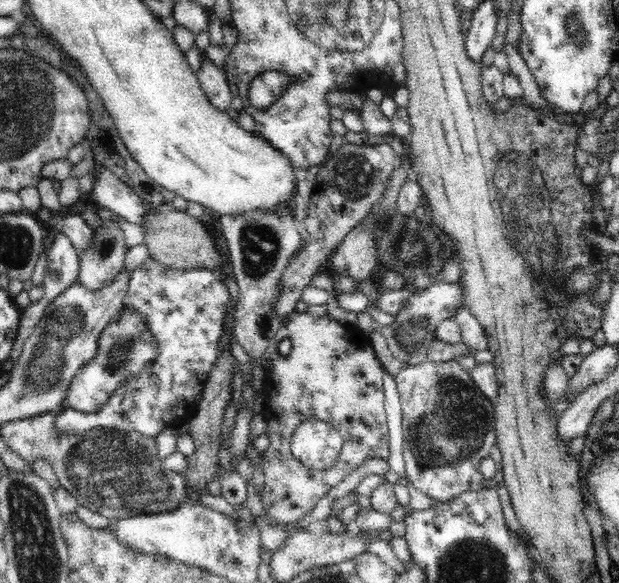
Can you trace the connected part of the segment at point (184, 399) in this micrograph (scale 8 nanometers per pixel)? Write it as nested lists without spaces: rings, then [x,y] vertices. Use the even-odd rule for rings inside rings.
[[[151,257],[147,258],[139,268],[131,272],[123,305],[133,307],[147,321],[147,327],[158,342],[158,358],[153,365],[141,370],[137,377],[132,377],[117,389],[103,409],[92,414],[65,409],[55,416],[53,428],[58,434],[85,434],[91,429],[119,429],[155,438],[168,426],[177,427],[181,423],[190,422],[198,405],[196,398],[201,396],[222,350],[220,343],[225,329],[225,314],[229,310],[230,295],[224,281],[215,271],[161,268],[157,261]]]

